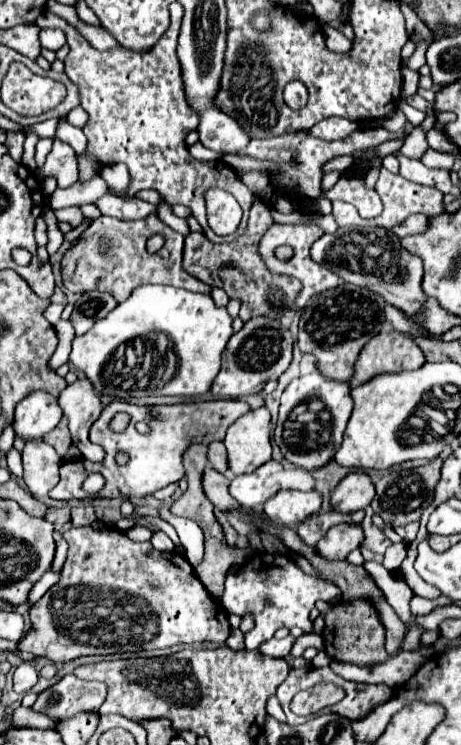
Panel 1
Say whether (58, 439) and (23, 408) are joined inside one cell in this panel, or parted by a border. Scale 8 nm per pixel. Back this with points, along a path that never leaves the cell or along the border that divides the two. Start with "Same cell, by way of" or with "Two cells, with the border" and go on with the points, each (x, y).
Two cells, with the border (43, 440), (43, 437), (46, 437), (47, 433), (53, 431), (53, 429), (57, 427), (59, 421), (61, 421), (61, 419), (64, 416)

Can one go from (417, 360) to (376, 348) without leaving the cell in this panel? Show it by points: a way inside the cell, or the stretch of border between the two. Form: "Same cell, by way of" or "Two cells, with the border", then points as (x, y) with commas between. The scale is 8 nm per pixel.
Same cell, by way of (397, 352)

